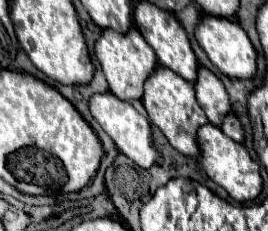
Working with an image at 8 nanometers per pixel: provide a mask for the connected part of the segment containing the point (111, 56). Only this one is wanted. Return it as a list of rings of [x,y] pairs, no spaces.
[[[134,26],[126,34],[118,34],[110,28],[102,30],[100,38],[96,40],[94,54],[100,62],[100,66],[104,66],[104,76],[108,80],[110,92],[116,98],[120,98],[120,100],[142,98],[142,84],[150,76],[150,72],[156,68],[158,62],[156,62],[154,50],[148,46],[148,42],[142,38],[142,34]]]

